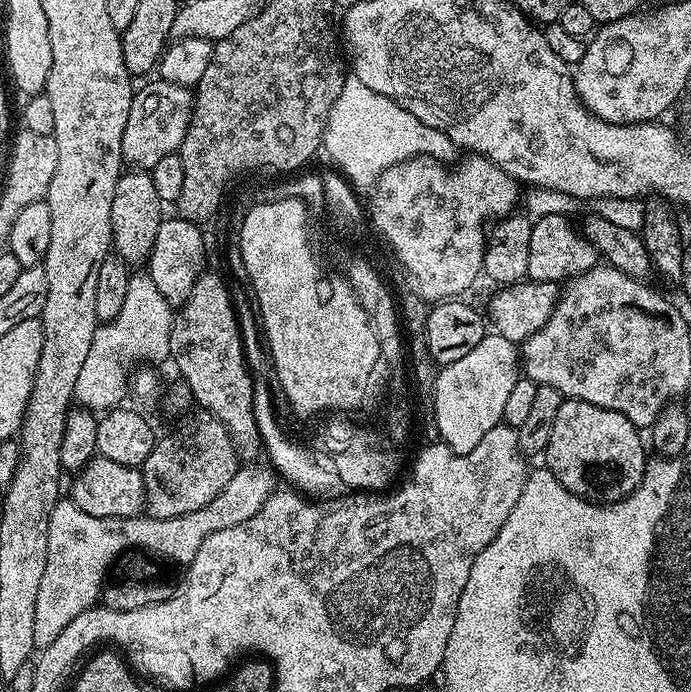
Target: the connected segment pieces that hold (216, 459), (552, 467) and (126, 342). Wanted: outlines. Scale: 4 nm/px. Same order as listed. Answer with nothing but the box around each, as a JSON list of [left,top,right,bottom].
[[142,412,238,518],[542,398,650,504],[74,270,173,414]]

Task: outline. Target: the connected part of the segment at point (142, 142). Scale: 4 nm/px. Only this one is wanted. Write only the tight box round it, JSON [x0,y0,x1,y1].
[122,78,193,170]

